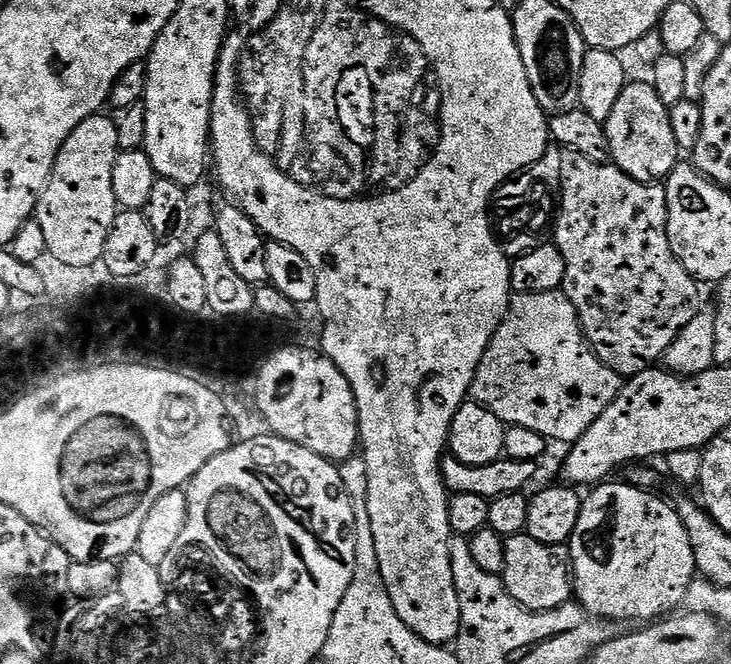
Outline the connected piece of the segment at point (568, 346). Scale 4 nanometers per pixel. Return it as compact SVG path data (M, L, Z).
M563 291L522 292L513 295L503 322L498 326L486 354L482 354L470 396L498 414L505 425L526 426L528 430L538 430L538 434L550 442L561 440L564 446L571 446L586 434L586 430L590 430L590 426L594 426L602 410L610 406L614 390L621 384L620 373L603 364L592 351L592 345L580 327L580 316Z

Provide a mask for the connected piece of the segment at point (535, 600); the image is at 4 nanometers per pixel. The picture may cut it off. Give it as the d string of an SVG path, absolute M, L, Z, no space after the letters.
M527 534L507 537L506 570L502 577L506 590L519 604L532 612L552 613L555 608L569 603L574 596L572 561L563 544L543 544Z

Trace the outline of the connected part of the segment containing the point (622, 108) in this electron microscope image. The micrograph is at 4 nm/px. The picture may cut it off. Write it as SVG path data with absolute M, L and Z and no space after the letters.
M650 82L625 83L614 110L610 110L610 118L603 121L603 126L612 155L611 163L630 178L660 182L681 163L682 153L674 138L674 126L670 124L670 109L662 102L662 98L658 98Z

